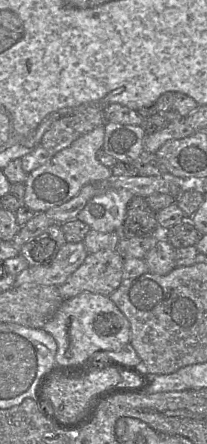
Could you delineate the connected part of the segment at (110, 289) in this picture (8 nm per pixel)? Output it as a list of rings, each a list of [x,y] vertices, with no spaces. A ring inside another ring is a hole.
[[[115,250],[88,254],[84,262],[61,285],[63,301],[83,292],[110,296],[123,281],[124,258]]]

